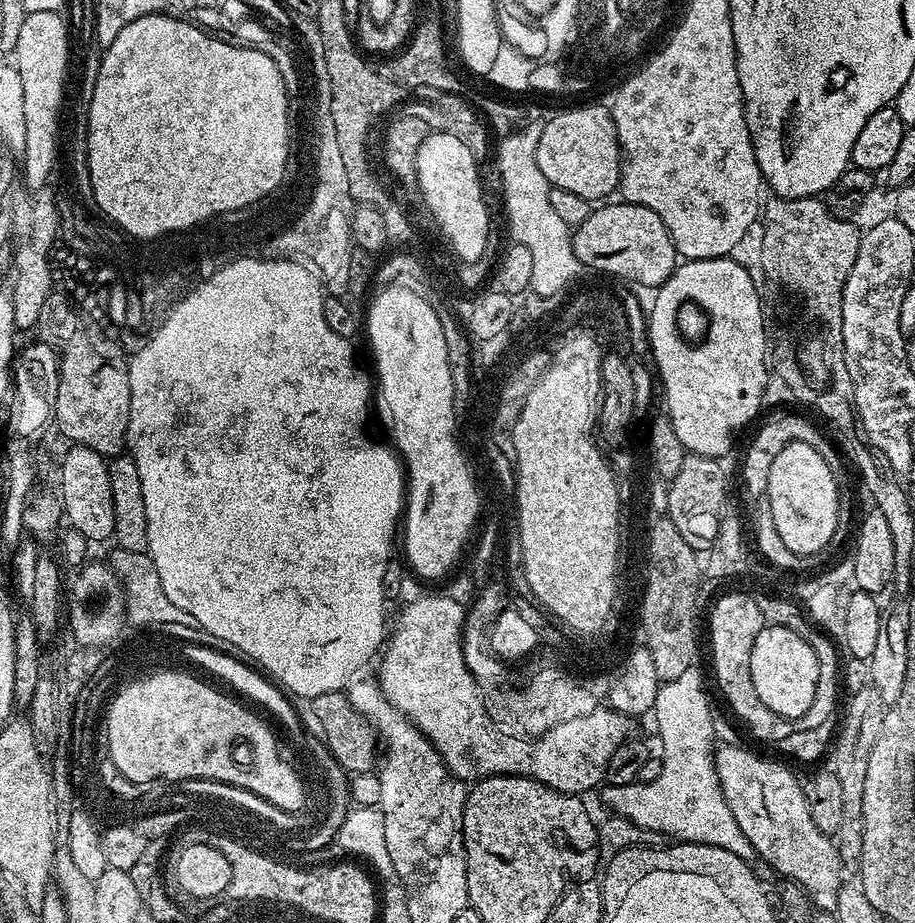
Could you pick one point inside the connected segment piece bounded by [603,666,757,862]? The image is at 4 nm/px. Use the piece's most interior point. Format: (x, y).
(685, 802)

